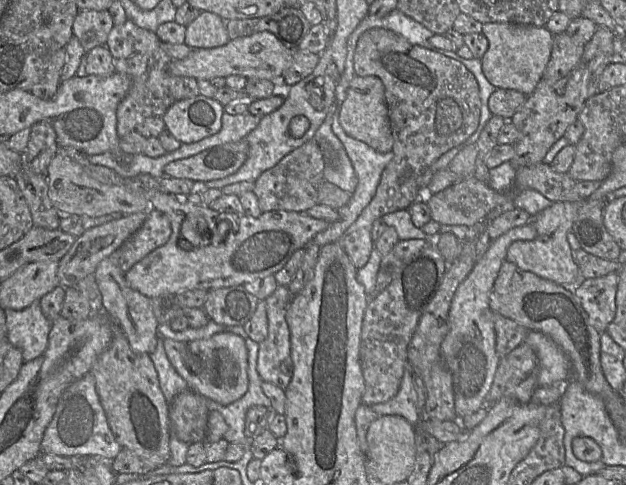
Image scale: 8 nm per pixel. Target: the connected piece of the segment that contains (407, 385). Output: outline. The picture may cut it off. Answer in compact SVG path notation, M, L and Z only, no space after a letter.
M406 367L398 393L385 403L371 406L378 416L399 415L413 427L420 423L420 412L417 409L417 393L413 385L412 369Z

